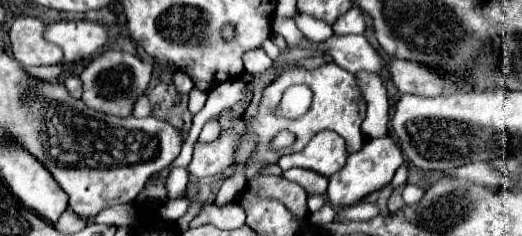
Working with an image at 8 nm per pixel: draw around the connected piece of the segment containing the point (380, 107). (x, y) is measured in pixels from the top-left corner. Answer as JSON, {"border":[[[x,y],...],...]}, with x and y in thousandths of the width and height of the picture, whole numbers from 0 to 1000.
{"border":[[[684,314],[684,331],[703,432],[703,500],[695,517],[699,576],[726,585],[745,568],[745,441],[734,347],[715,314]]]}

